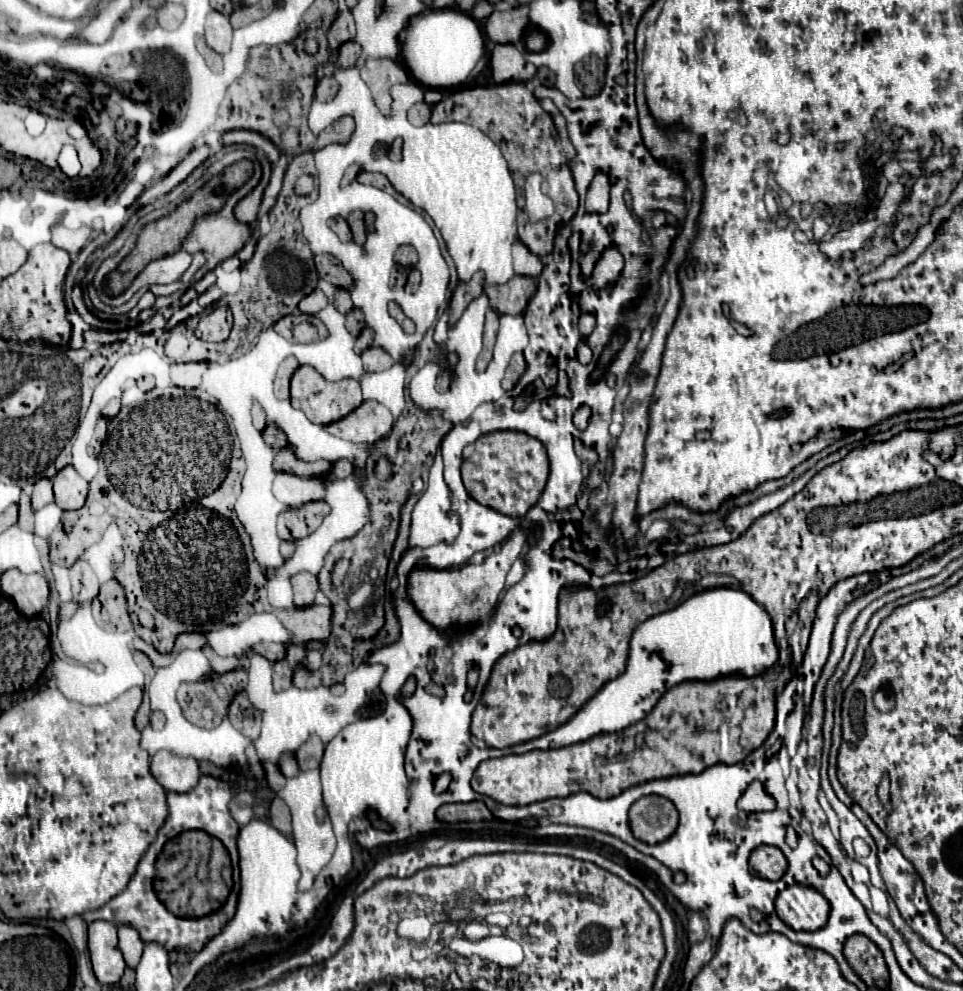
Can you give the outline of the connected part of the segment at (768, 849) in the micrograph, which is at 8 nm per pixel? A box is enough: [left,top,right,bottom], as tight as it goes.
[750,846,788,880]

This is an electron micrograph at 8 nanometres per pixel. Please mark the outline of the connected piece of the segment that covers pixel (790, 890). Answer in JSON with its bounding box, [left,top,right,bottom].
[775,886,828,932]

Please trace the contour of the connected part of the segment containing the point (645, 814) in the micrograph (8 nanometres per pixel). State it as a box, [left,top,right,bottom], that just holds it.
[630,796,678,844]

